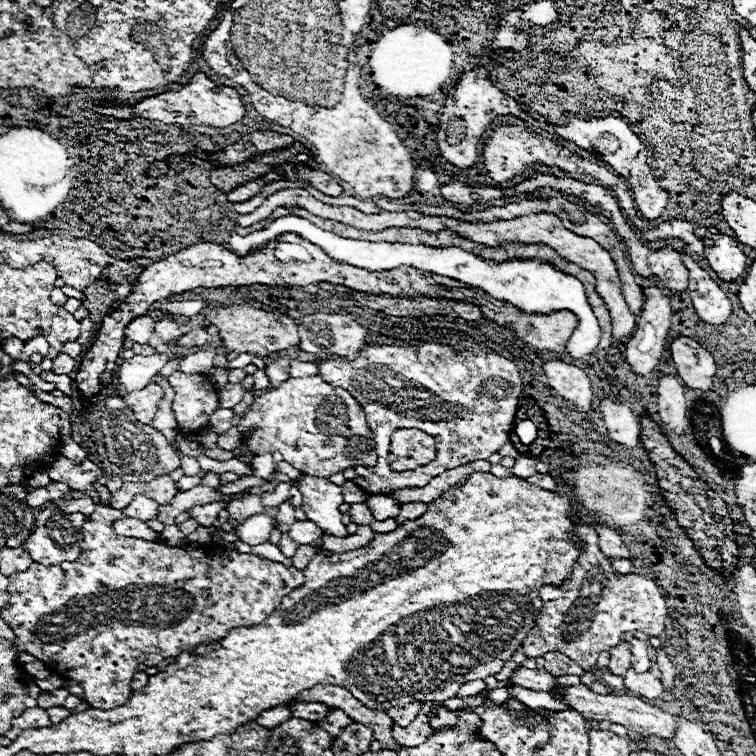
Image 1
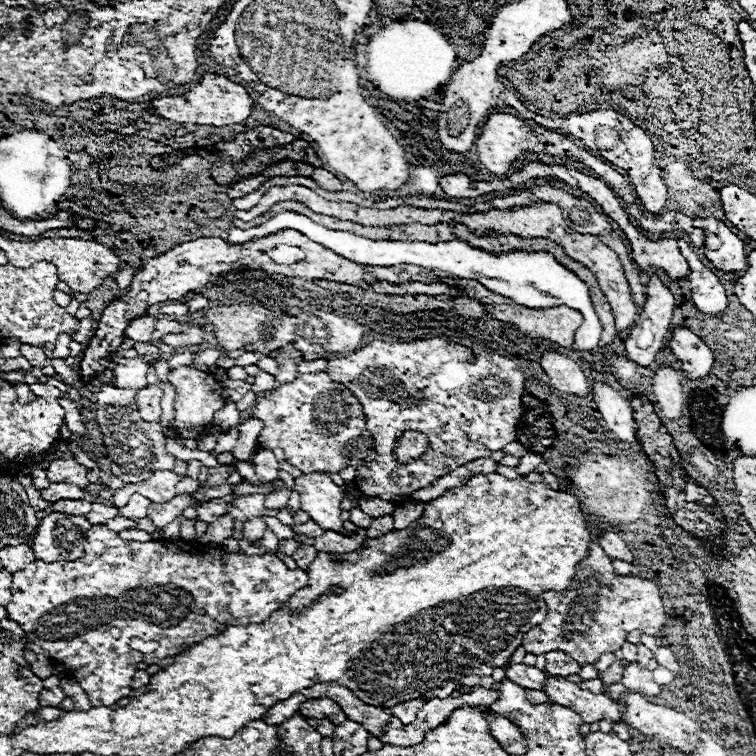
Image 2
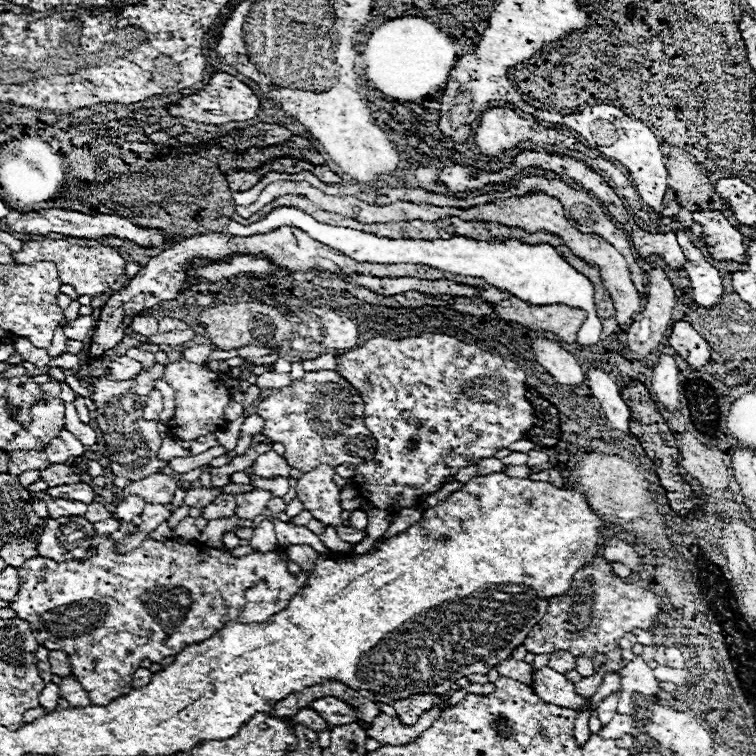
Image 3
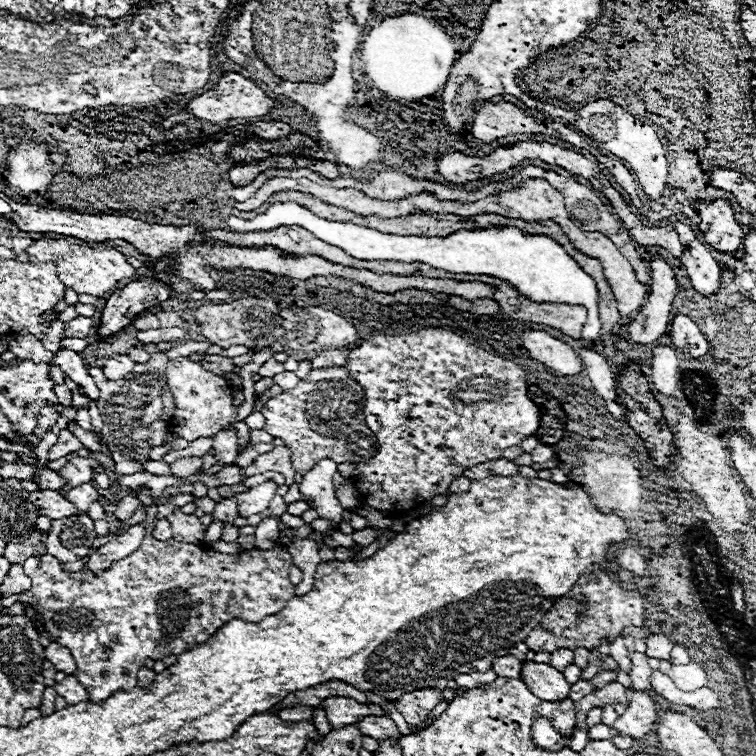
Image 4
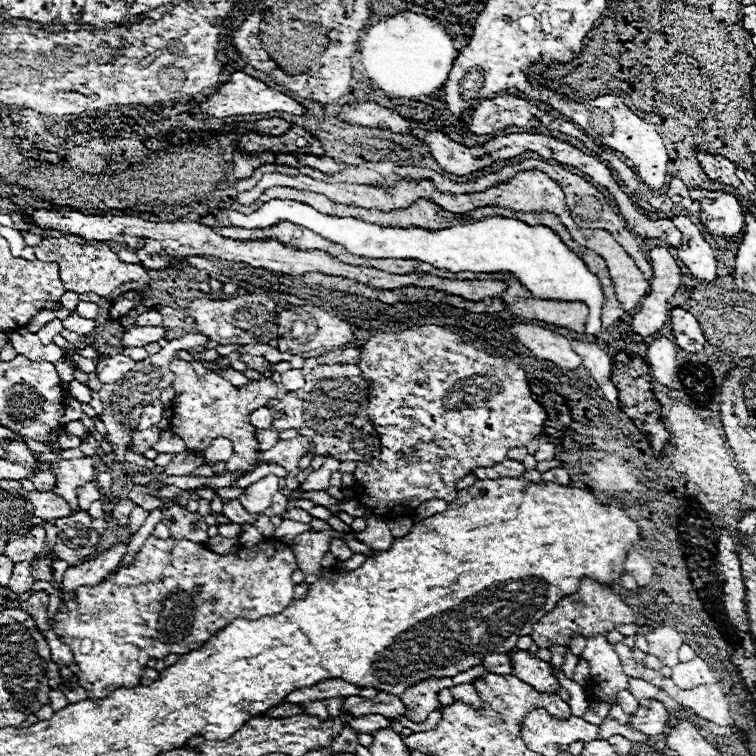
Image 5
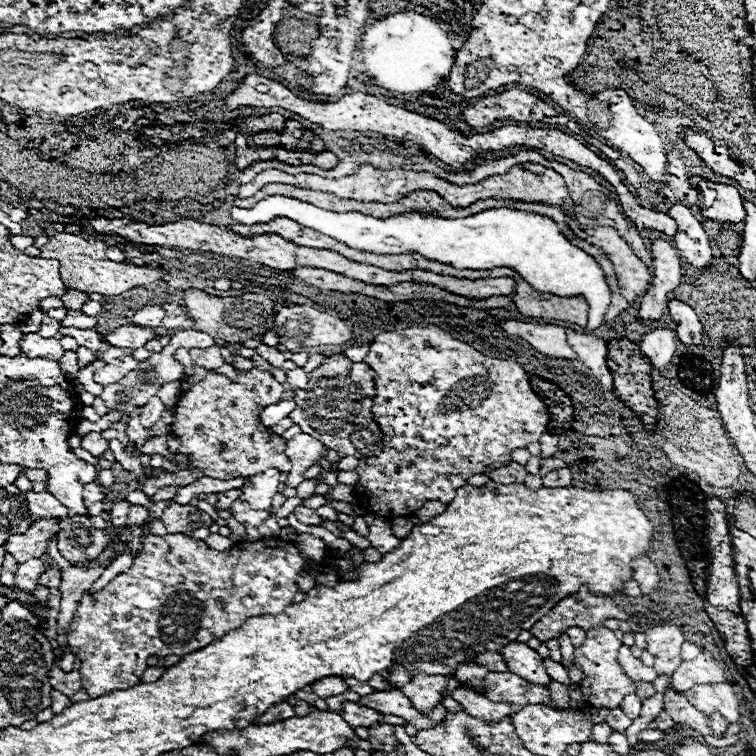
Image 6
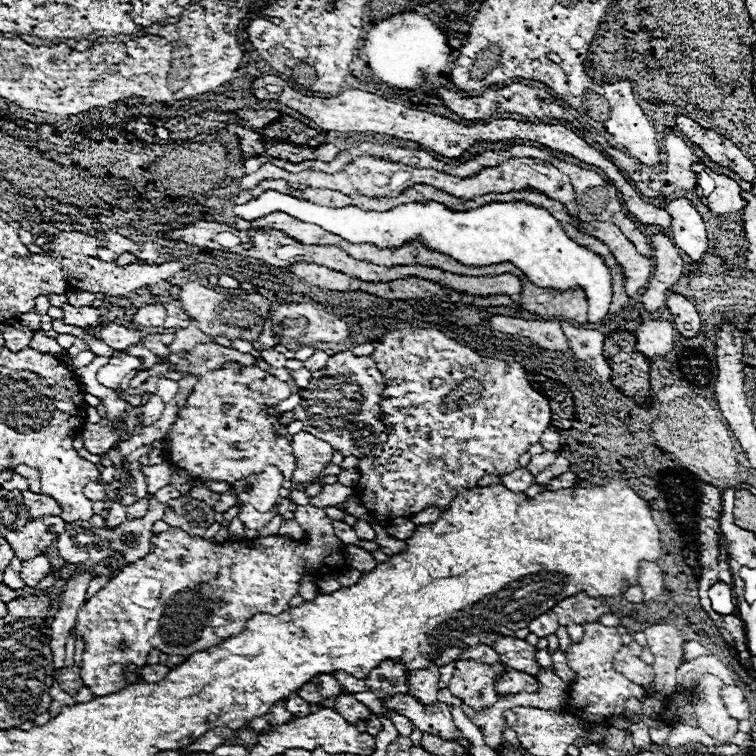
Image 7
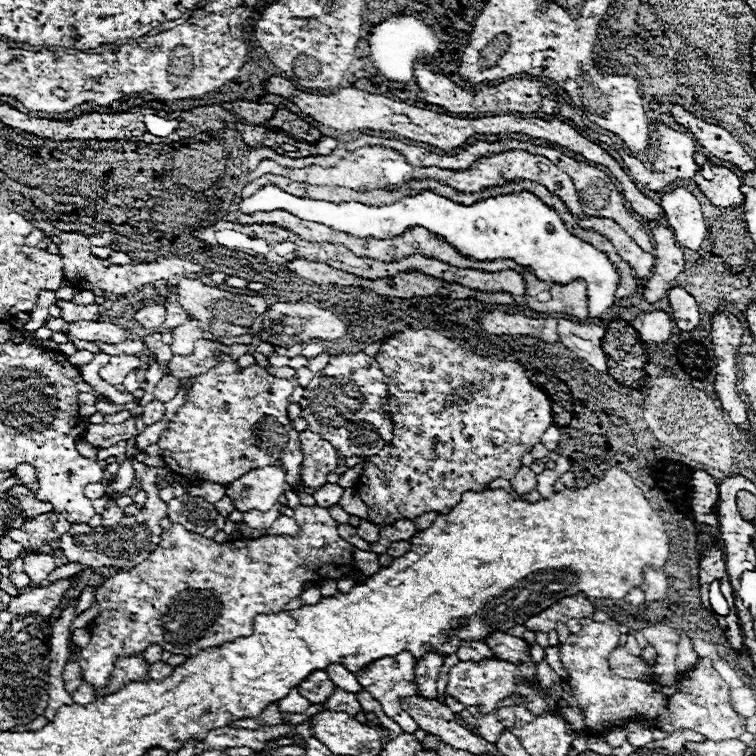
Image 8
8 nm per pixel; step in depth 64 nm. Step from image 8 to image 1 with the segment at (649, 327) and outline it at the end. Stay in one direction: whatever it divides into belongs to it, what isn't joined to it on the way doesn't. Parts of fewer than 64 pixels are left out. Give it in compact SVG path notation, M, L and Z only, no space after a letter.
M662 374L656 386L658 394L658 414L660 422L676 434L684 434L686 426L686 398L684 386L678 376Z

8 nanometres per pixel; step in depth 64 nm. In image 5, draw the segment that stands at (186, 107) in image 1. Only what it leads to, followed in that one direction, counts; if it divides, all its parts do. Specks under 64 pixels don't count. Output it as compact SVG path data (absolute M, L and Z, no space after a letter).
M234 72L230 76L230 80L216 92L216 94L210 94L202 106L200 106L204 112L208 112L210 116L216 116L216 118L222 118L222 116L236 116L236 114L260 114L260 112L272 112L272 110L282 110L282 112L290 112L290 114L296 114L296 116L302 116L308 112L306 106L302 106L300 102L296 102L294 98L290 98L288 94L280 92L280 90L274 90L270 86L266 86L262 80L258 78L252 78L244 72Z

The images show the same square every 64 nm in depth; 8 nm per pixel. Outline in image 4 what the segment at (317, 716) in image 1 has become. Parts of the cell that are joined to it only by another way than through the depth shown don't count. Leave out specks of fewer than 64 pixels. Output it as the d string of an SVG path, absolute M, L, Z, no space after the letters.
M326 698L322 702L326 714L328 714L328 722L334 728L340 728L344 724L356 724L360 722L364 716L368 714L380 714L380 716L388 716L388 712L376 704L358 704L352 698Z

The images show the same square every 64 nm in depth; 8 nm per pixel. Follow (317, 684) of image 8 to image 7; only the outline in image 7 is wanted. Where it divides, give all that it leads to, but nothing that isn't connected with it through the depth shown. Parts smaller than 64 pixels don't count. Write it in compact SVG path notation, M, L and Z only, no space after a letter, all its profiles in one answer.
M318 674L308 684L304 684L304 688L300 688L298 692L300 692L300 696L304 696L304 700L308 700L308 704L320 704L326 698L340 694L342 688L334 676Z

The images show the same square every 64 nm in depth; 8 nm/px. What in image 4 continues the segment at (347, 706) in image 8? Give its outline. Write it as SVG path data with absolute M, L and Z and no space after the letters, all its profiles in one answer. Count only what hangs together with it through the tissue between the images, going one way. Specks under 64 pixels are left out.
M366 716L356 724L356 728L360 728L360 732L364 732L364 736L370 736L370 738L376 738L376 740L382 740L382 738L388 738L388 736L392 736L396 740L402 738L394 720L388 718L388 716Z

